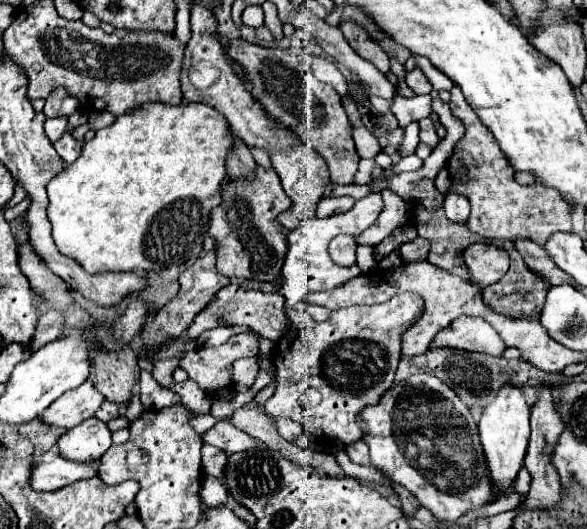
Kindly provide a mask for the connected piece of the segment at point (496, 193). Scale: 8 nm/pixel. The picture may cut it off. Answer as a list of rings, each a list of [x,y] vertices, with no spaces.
[[[455,85],[449,101],[451,113],[465,123],[465,137],[455,145],[447,169],[451,175],[451,193],[465,195],[471,203],[471,215],[467,225],[473,233],[479,233],[483,239],[513,239],[523,237],[539,245],[545,243],[545,237],[555,231],[571,231],[571,209],[543,185],[517,185],[513,179],[513,169],[509,169],[505,155],[497,149],[497,141],[491,137],[489,129],[479,121],[469,103],[465,101],[461,89]]]

